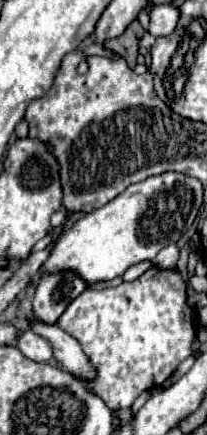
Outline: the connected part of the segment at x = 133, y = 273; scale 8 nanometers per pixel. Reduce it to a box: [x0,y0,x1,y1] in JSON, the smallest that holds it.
[123,262,153,282]

